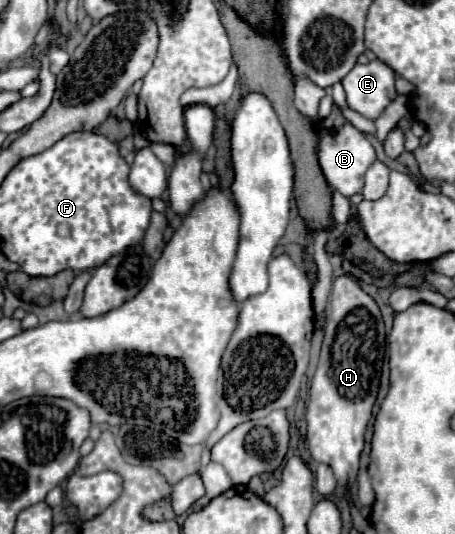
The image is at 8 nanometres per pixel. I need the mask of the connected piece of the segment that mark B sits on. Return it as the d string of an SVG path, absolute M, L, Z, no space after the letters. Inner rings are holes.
M334 106L330 116L320 120L318 128L320 128L320 132L318 132L318 162L320 162L320 168L322 168L328 184L344 196L352 196L352 194L360 192L362 182L364 182L364 172L376 160L376 152L374 152L372 144L366 140L366 136L362 132L358 132L354 128L352 122L348 122L344 118L344 114L338 106Z

